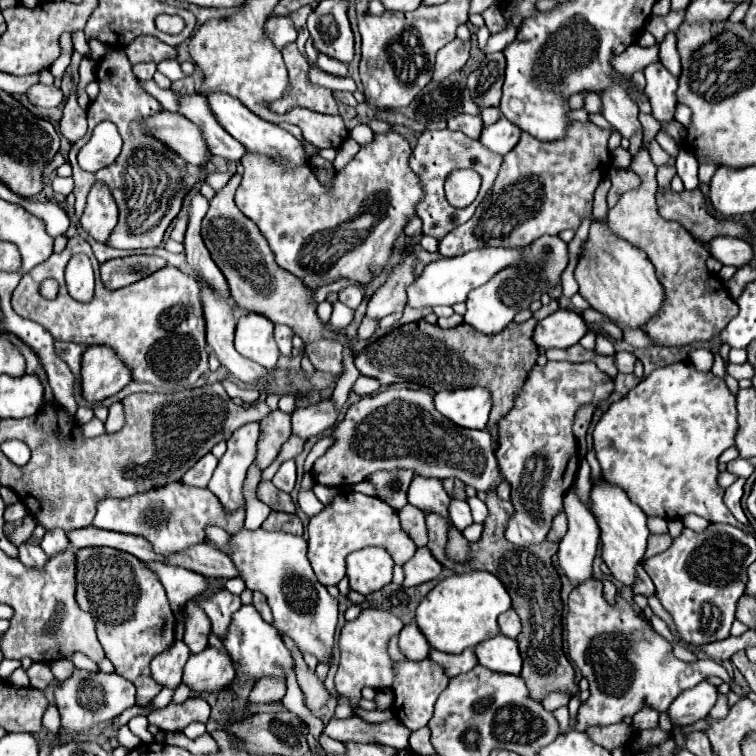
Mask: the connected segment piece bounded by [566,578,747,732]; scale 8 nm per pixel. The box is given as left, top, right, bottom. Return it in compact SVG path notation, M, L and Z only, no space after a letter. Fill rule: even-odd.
M592 578L572 590L568 600L566 628L568 658L590 682L590 698L578 710L576 730L580 732L584 732L588 726L622 722L626 716L634 716L642 708L666 712L680 692L694 688L708 676L720 676L732 691L742 697L747 696L716 660L678 660L672 654L670 642L662 638L630 602L626 602L620 594L616 596L616 604L610 604L604 598L600 580Z

